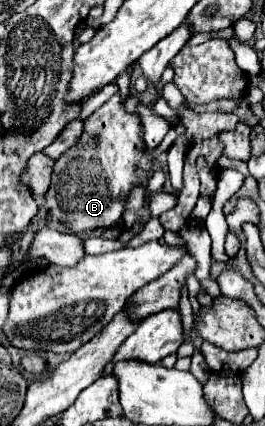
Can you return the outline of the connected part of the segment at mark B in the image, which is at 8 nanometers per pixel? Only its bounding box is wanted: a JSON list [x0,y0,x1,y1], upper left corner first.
[43,96,151,232]

